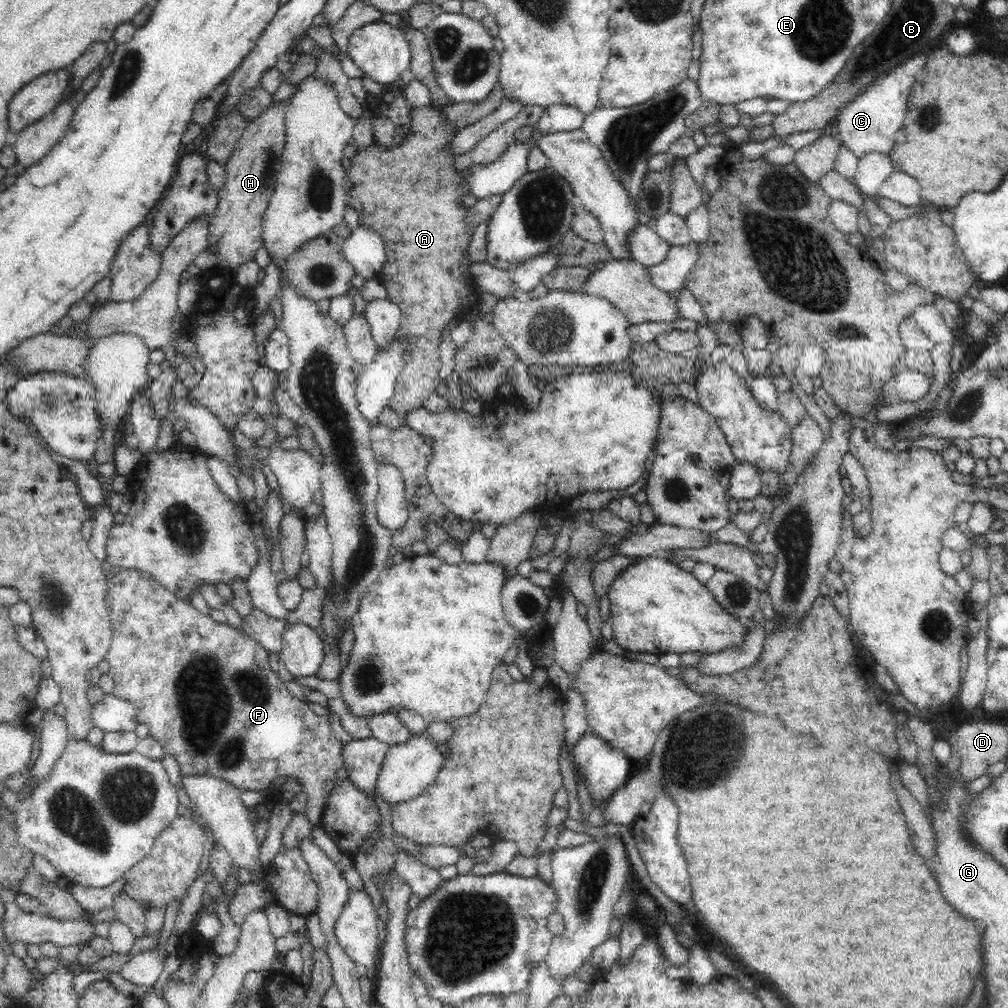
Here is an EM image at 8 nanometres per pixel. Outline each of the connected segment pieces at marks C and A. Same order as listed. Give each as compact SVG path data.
M914 56L914 60L906 60L904 64L891 70L890 74L878 76L855 100L836 114L833 122L841 146L846 147L859 159L868 153L890 156L897 141L895 136L906 118L908 94L914 86L915 76L925 67L926 60L926 56Z
M433 105L411 109L408 123L410 132L408 135L404 136L404 139L399 144L382 146L381 143L374 142L366 147L357 147L355 155L350 158L350 167L345 170L344 180L347 206L354 208L358 213L359 225L375 230L382 238L383 244L385 245L384 252L386 253L386 256L378 280L385 288L386 299L396 304L401 310L401 327L399 328L398 336L405 342L404 354L402 354L405 365L400 370L395 390L392 392L392 398L389 400L389 405L394 409L396 414L401 416L401 418L404 417L406 412L422 407L427 401L427 398L432 393L436 392L436 388L439 385L437 379L438 372L440 371L441 366L438 346L440 346L440 342L442 342L442 334L445 331L446 326L448 326L454 318L458 318L464 310L470 312L470 300L468 300L470 286L466 283L466 276L464 276L464 272L460 270L460 266L462 266L462 257L467 253L467 250L471 245L476 227L471 226L469 220L467 220L470 208L465 207L459 199L459 196L464 192L465 171L460 171L458 168L455 168L455 160L457 157L449 151L451 142L457 135L458 129L451 124L446 124L443 120L443 112L439 111Z

